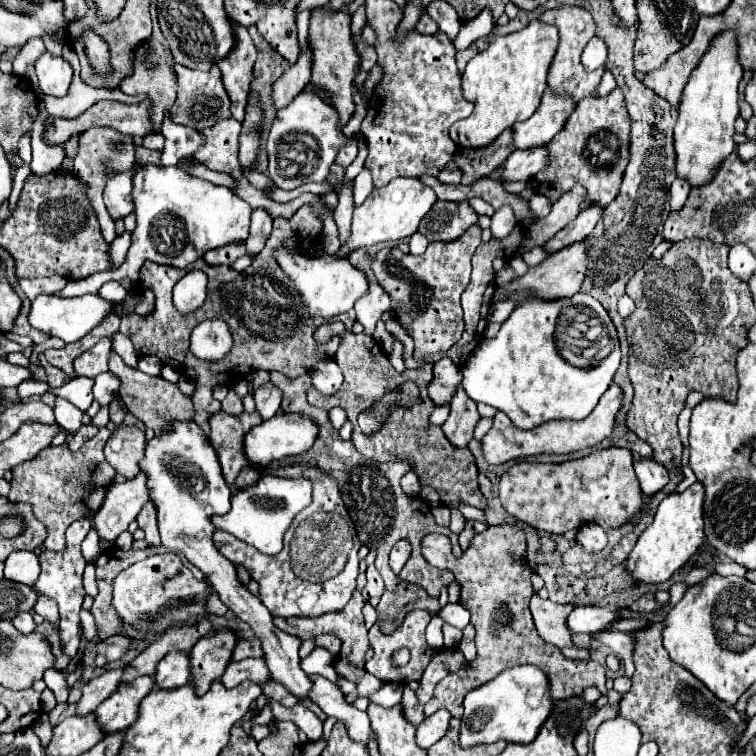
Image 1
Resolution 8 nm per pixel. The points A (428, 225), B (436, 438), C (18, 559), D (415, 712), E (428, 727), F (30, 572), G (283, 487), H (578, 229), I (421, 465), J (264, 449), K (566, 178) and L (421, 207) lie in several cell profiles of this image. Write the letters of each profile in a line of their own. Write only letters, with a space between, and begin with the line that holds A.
A
B I
C F
D
E
G
H
J
K
L

